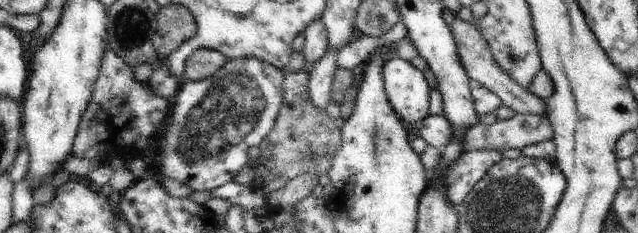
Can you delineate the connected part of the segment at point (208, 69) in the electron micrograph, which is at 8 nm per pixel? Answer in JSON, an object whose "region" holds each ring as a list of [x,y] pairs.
{"region":[[[198,48],[185,61],[182,81],[202,81],[218,71],[229,59],[220,52]]]}

